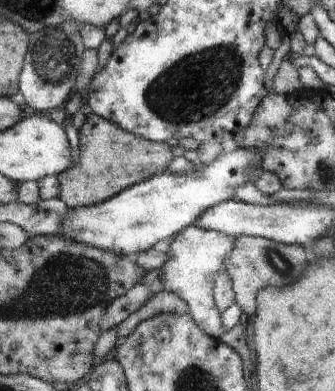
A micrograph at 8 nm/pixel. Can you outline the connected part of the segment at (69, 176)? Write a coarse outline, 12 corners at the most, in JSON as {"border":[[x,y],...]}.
{"border":[[94,113],[58,175],[69,210],[166,173],[168,144]]}

